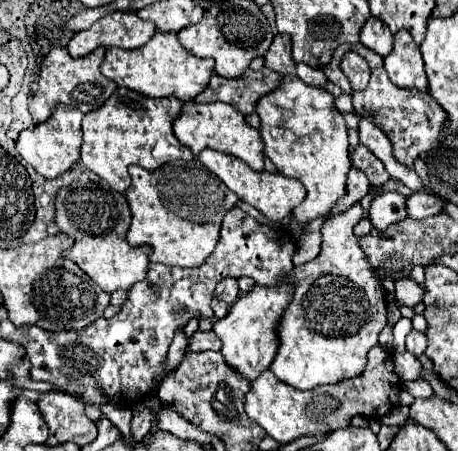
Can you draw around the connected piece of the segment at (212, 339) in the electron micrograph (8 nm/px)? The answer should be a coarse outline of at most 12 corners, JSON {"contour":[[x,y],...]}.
{"contour":[[197,330],[187,344],[187,352],[221,348],[215,332]]}

